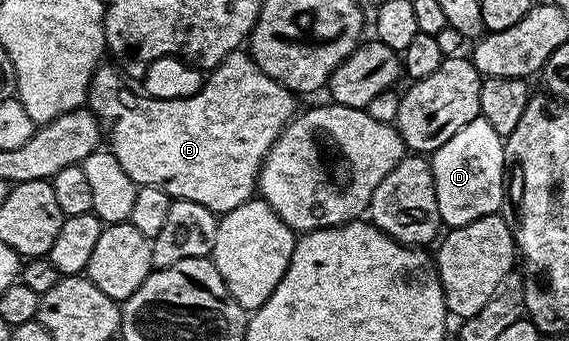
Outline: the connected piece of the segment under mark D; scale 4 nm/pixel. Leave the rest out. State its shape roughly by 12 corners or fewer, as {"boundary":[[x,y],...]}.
{"boundary":[[483,116],[430,153],[448,229],[503,204],[504,137]]}

